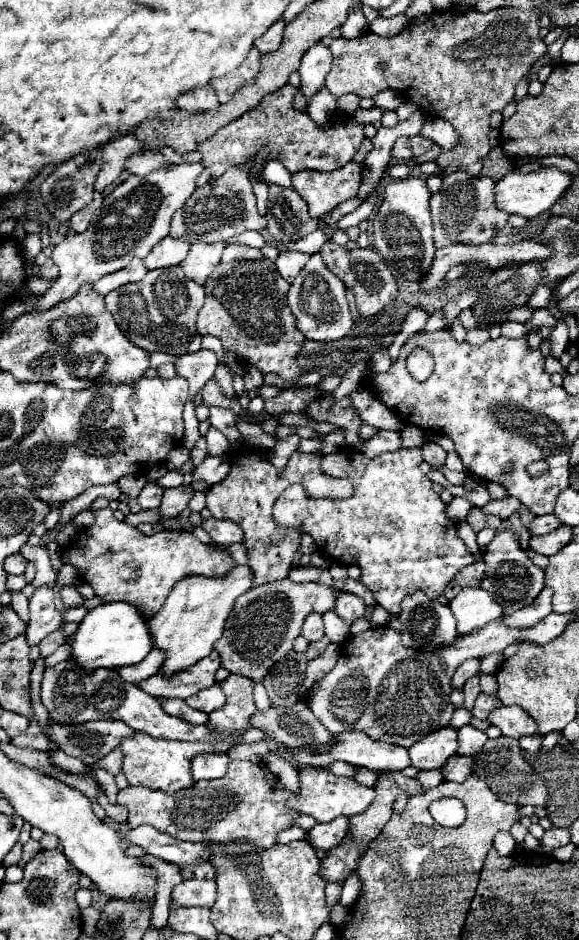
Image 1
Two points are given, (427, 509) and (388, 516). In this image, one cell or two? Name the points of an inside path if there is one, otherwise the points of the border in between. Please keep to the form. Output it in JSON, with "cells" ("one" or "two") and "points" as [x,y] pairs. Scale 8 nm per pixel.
{"cells":"one","points":[[405,506]]}

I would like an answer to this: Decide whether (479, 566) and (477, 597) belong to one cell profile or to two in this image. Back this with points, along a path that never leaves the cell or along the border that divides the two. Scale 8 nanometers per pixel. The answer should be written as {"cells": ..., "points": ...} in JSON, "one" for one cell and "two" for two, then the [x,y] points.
{"cells":"two","points":[[450,601],[467,586],[470,586],[470,588],[481,587]]}

